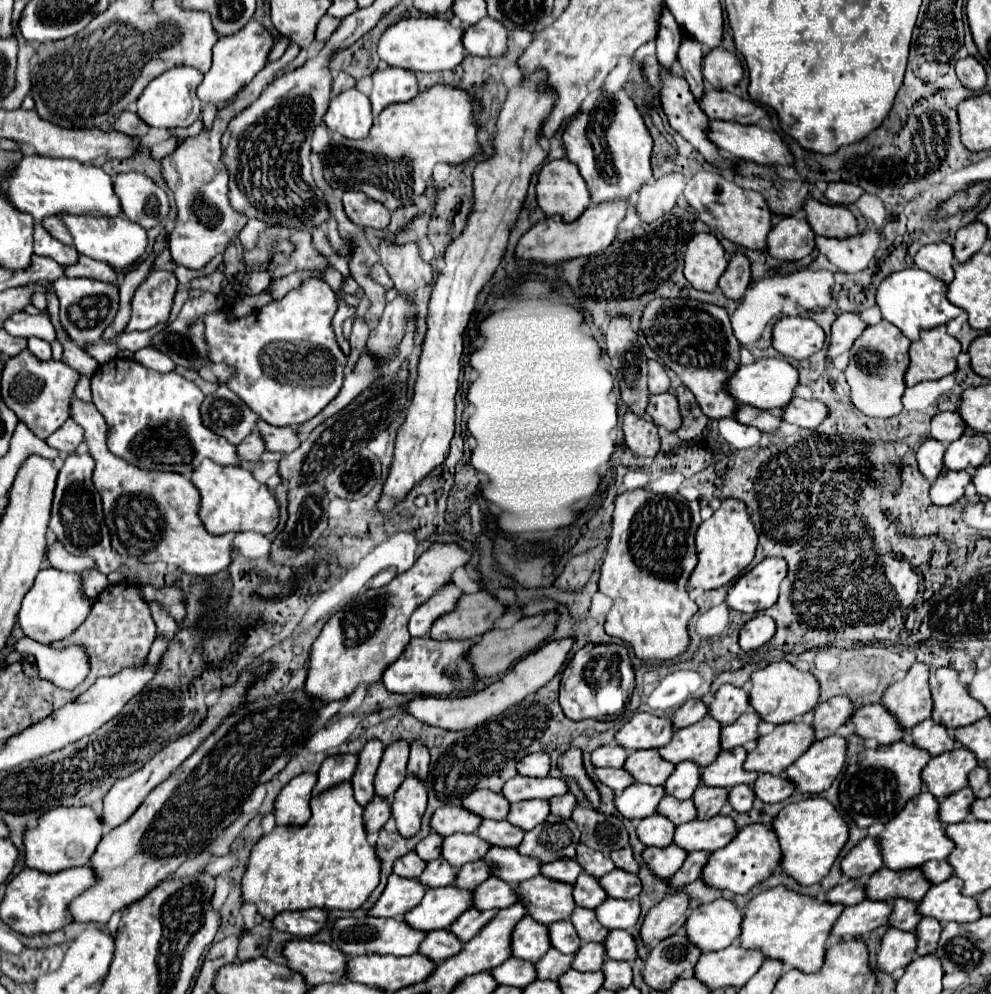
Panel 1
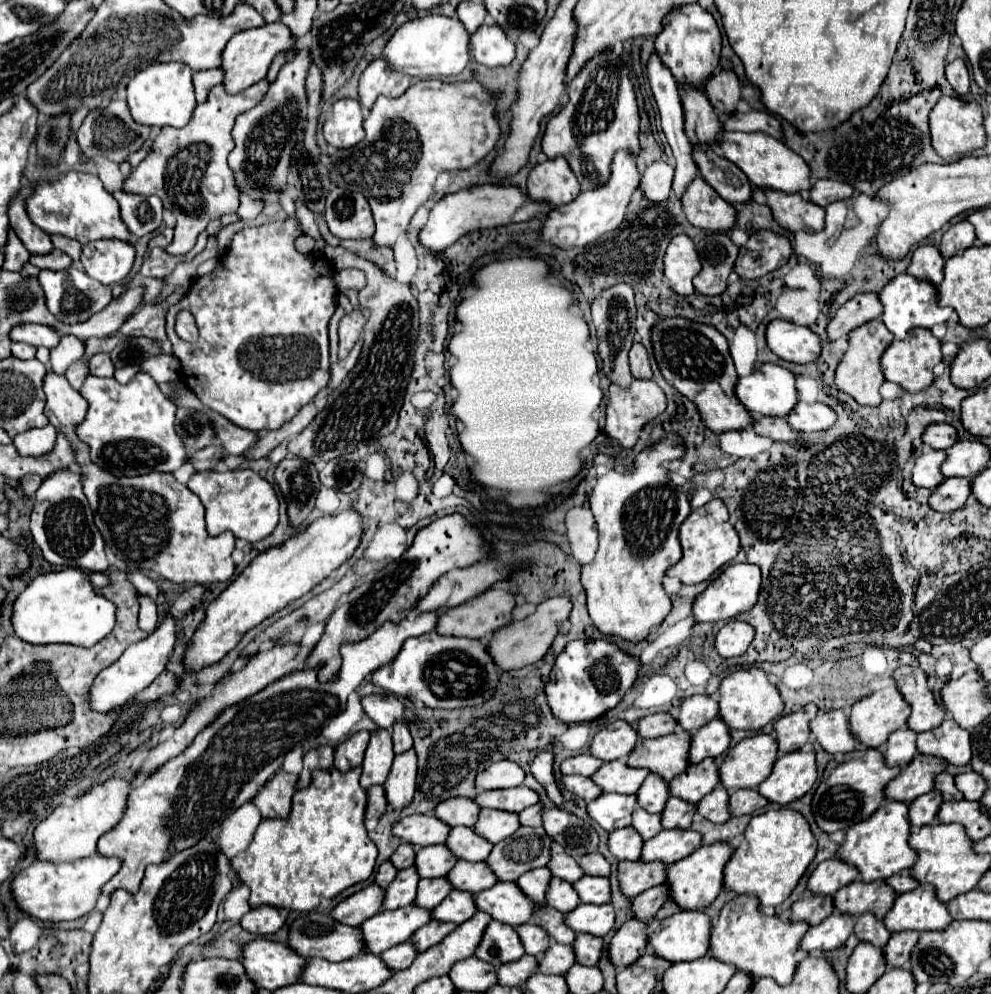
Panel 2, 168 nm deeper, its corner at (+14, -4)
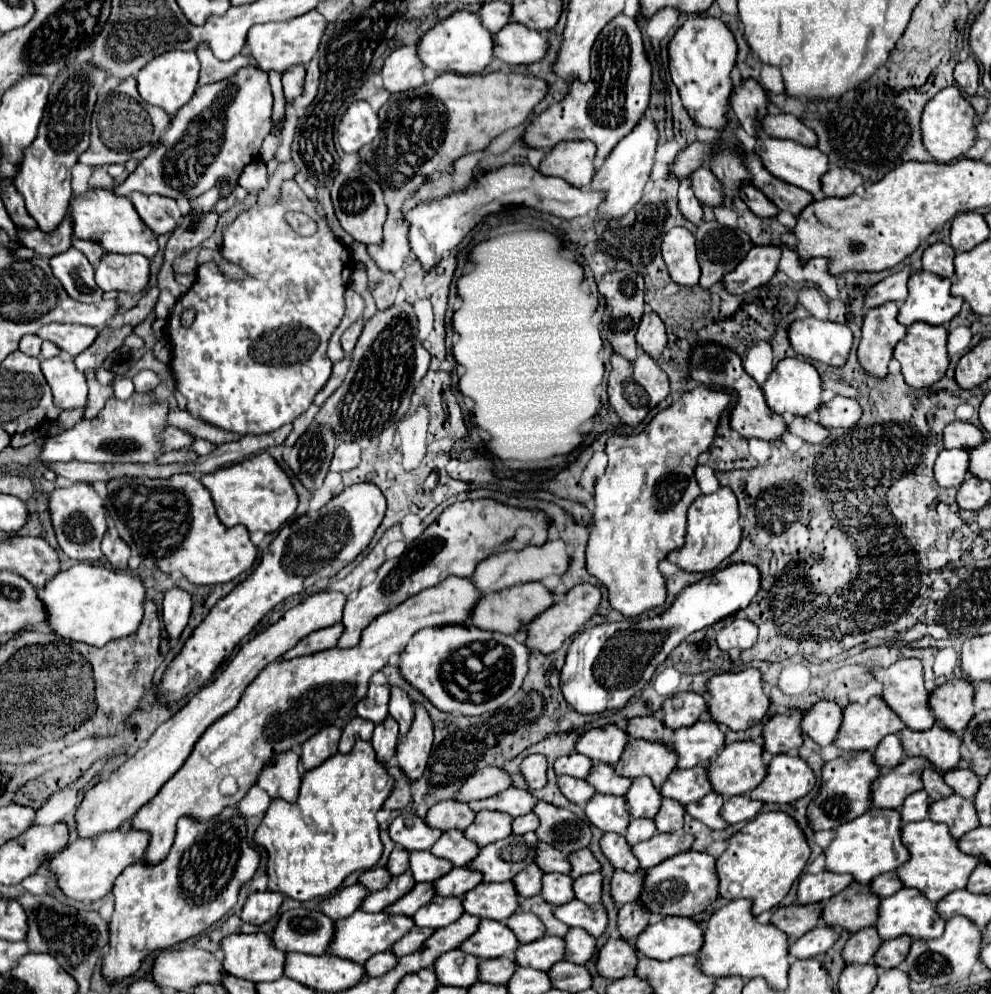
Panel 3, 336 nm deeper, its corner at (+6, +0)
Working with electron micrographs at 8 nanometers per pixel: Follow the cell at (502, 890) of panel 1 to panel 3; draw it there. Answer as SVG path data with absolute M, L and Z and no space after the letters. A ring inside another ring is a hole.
M434 896L434 900L430 900L426 906L422 906L416 912L416 916L412 916L412 920L416 922L416 926L422 926L422 928L426 926L426 928L436 930L436 928L456 922L462 914L464 914L464 910L462 910L460 898Z

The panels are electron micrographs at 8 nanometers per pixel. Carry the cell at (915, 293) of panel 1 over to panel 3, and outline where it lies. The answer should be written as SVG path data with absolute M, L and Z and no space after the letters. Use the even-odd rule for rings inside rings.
M916 272L908 280L908 298L900 304L898 322L904 326L914 324L916 320L928 324L946 324L950 322L962 306L962 298L950 294L950 280L934 276L930 272Z

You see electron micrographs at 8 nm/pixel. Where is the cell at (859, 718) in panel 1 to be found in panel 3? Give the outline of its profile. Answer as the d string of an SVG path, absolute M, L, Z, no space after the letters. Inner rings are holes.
M818 700L804 716L802 716L802 732L810 736L816 744L828 746L834 742L838 728L842 724L842 708L830 700Z

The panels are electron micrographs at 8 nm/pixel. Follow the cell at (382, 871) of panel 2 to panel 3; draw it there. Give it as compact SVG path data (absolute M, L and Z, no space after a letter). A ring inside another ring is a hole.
M372 868L358 878L358 884L362 884L368 892L382 890L388 882L390 882L390 874L386 868Z

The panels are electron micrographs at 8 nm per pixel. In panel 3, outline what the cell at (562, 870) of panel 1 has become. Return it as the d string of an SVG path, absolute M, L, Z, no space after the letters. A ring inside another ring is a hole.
M528 864L522 872L518 872L518 876L514 876L512 882L518 896L522 898L536 896L542 890L542 870L536 868L536 864Z

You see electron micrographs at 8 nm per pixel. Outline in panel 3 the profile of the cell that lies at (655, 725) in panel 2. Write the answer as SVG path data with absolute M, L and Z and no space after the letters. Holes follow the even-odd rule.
M638 716L638 718L630 718L624 730L630 738L640 738L640 740L648 740L648 742L662 742L664 724L654 716Z

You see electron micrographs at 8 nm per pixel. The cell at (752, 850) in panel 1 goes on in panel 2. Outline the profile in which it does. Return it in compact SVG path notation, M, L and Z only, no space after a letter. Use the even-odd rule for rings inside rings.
M716 842L708 846L700 846L698 852L692 852L680 862L674 862L668 866L668 884L670 884L670 896L672 900L682 906L684 910L702 910L710 902L716 900L720 890L724 888L722 884L722 868L726 868L726 860L730 860L730 854L734 854L734 848L728 846L726 842Z

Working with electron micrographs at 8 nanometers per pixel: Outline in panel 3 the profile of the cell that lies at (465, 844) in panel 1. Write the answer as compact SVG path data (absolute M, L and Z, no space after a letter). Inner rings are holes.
M410 852L410 872L416 882L434 882L452 870L452 864L444 858L436 858L432 852Z

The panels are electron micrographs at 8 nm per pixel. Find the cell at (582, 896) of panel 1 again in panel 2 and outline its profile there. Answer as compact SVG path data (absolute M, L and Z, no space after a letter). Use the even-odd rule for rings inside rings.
M552 878L550 888L546 892L546 902L564 914L572 912L580 904L578 894L574 892L574 886L562 878Z

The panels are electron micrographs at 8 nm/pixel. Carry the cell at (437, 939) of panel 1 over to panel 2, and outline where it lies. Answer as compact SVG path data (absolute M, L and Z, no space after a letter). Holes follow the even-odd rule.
M408 940L408 942L402 942L402 944L386 950L386 952L382 952L384 964L386 964L390 970L394 970L394 972L408 968L408 966L414 962L416 956L418 956L416 944L410 942L410 940Z

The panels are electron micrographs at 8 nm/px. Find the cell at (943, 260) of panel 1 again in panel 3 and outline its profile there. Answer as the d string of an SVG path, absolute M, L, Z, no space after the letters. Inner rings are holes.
M936 242L924 250L922 270L944 276L944 278L952 278L954 276L954 262L952 262L954 256L956 256L956 252L950 244Z

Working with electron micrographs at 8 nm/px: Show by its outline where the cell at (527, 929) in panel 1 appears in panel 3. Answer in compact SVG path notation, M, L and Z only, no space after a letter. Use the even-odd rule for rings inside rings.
M480 920L478 932L474 932L474 936L468 936L460 944L460 950L476 958L512 956L516 948L518 948L516 936L510 932L506 924L496 920Z

